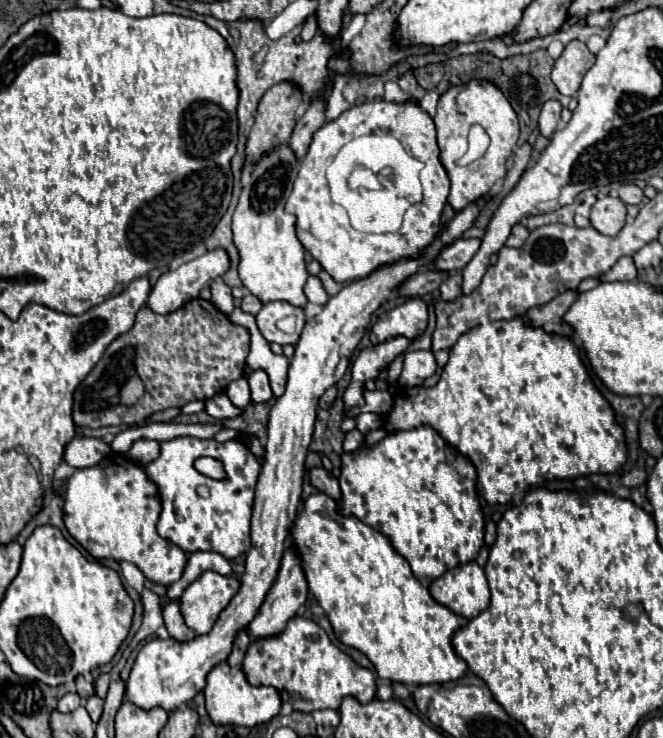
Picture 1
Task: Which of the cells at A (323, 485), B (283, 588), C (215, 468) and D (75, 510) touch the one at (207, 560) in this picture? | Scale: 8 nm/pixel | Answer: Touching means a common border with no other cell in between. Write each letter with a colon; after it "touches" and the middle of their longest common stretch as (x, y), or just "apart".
A: apart
B: apart
C: apart
D: touches (182, 572)

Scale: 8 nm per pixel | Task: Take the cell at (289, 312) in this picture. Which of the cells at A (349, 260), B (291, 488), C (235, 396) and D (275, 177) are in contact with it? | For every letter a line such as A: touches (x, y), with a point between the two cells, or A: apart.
A: apart
B: touches (301, 331)
C: apart
D: touches (287, 302)

